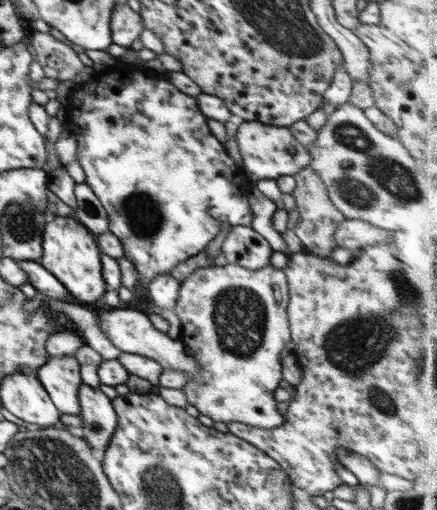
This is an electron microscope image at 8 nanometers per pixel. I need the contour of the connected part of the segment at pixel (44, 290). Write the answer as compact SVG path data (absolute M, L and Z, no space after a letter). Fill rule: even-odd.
M20 261L17 263L27 274L29 283L36 288L38 293L64 302L69 299L70 294L64 288L64 285L38 261Z

